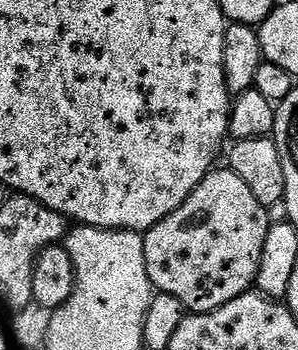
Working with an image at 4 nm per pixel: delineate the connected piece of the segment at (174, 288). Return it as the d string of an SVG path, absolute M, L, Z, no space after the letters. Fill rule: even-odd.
M229 168L212 169L197 188L165 220L143 234L145 268L158 293L177 296L184 311L213 312L255 286L265 236L271 227L267 207L257 204L253 191Z

